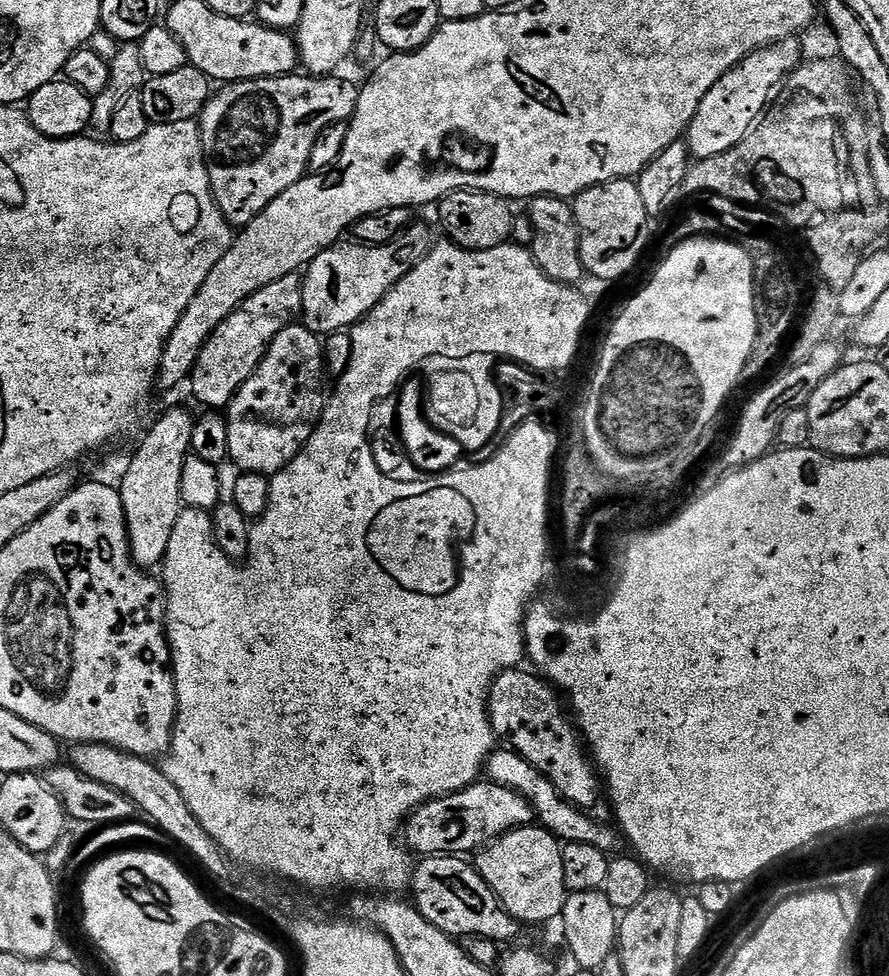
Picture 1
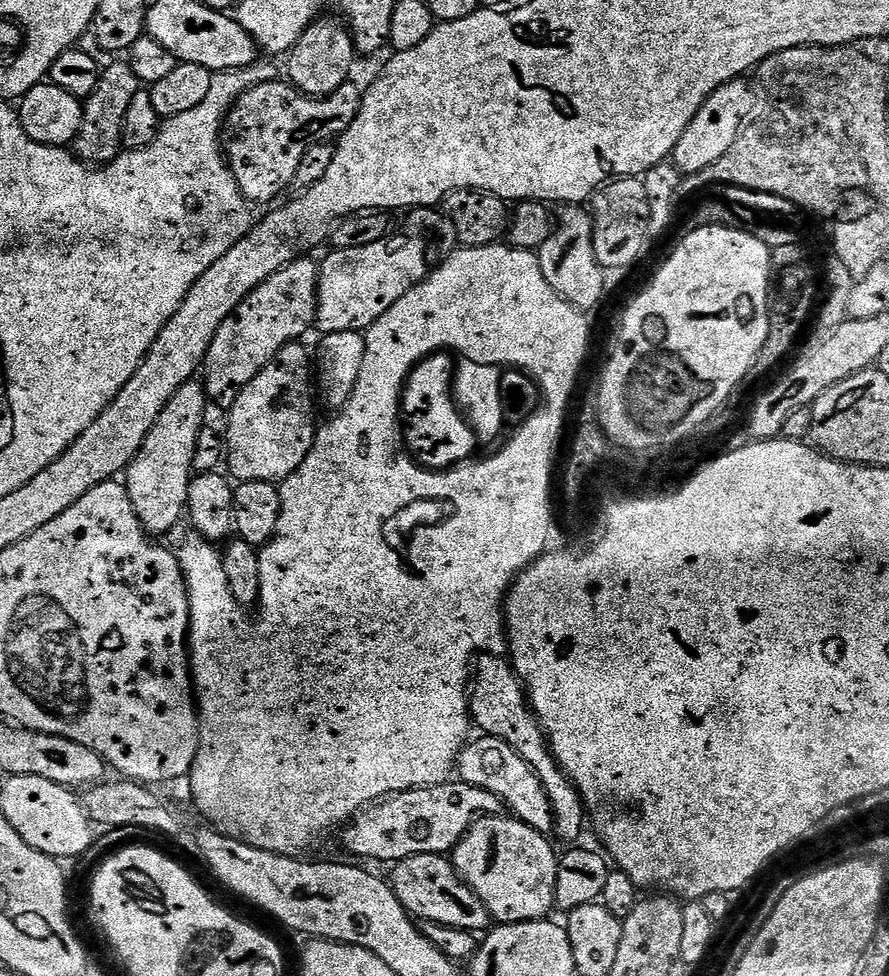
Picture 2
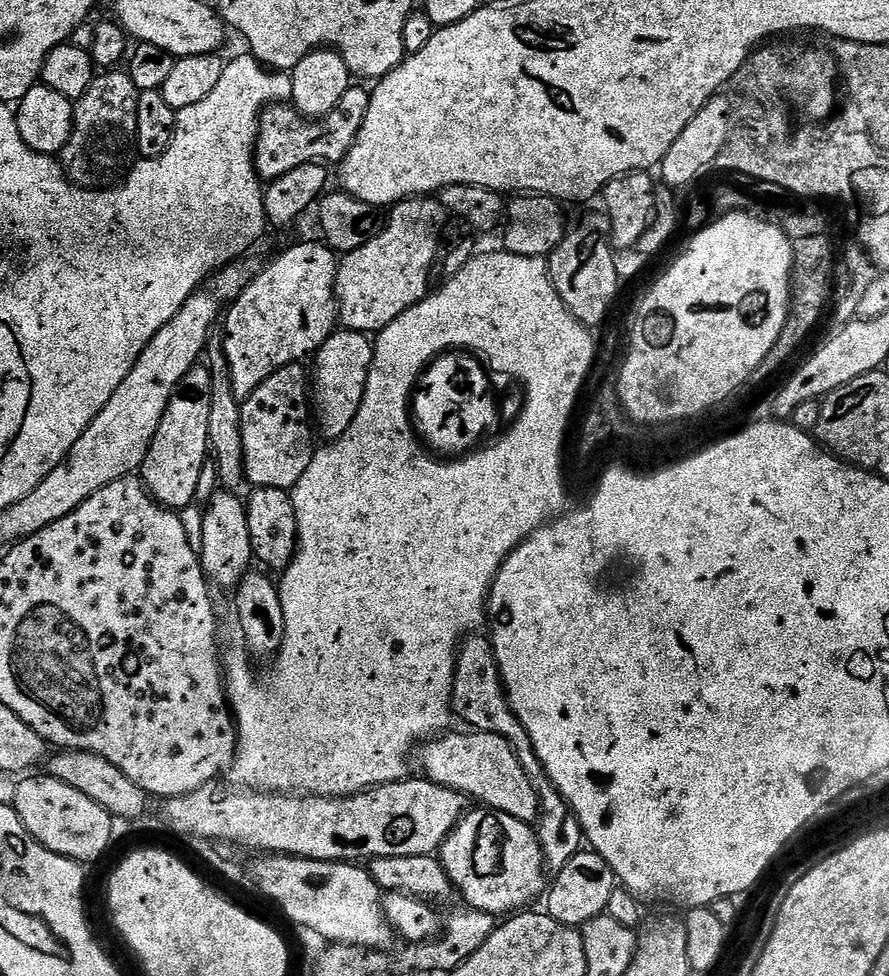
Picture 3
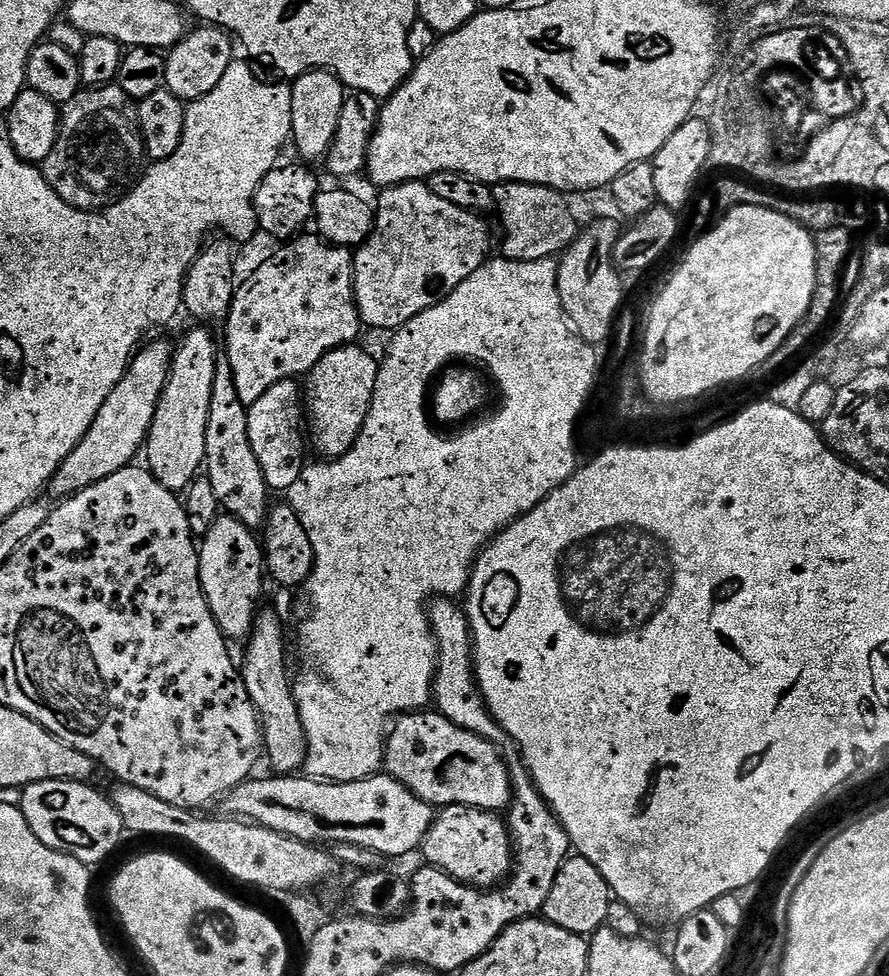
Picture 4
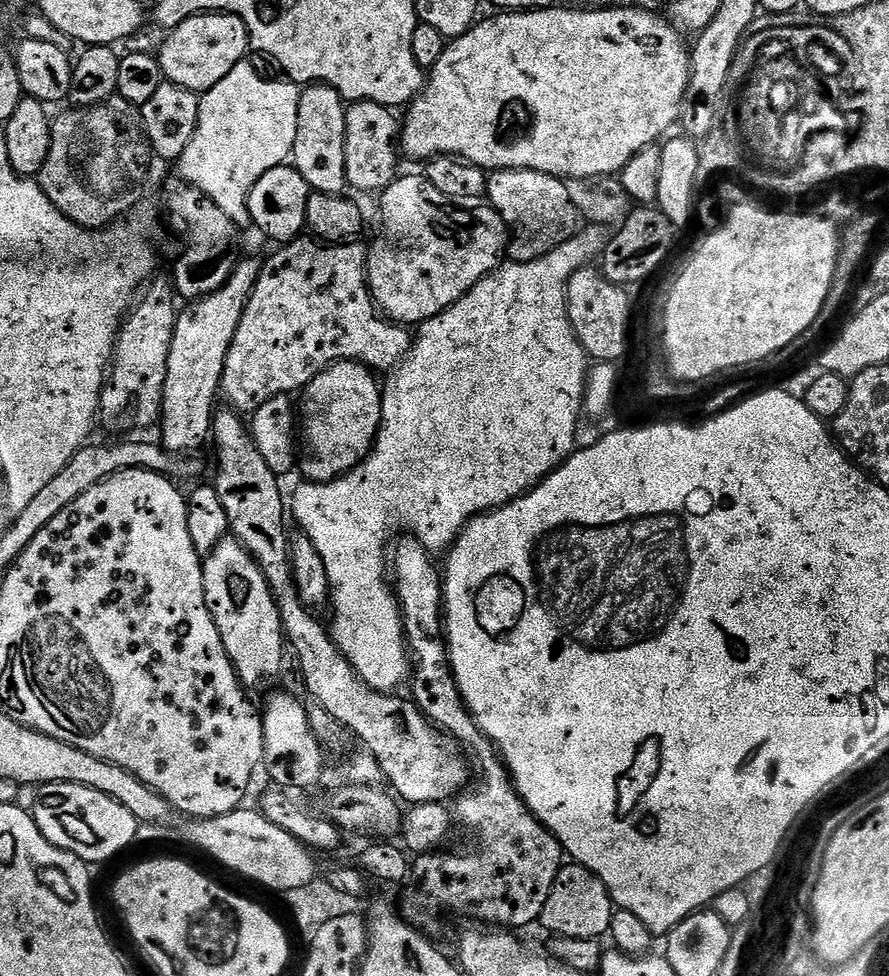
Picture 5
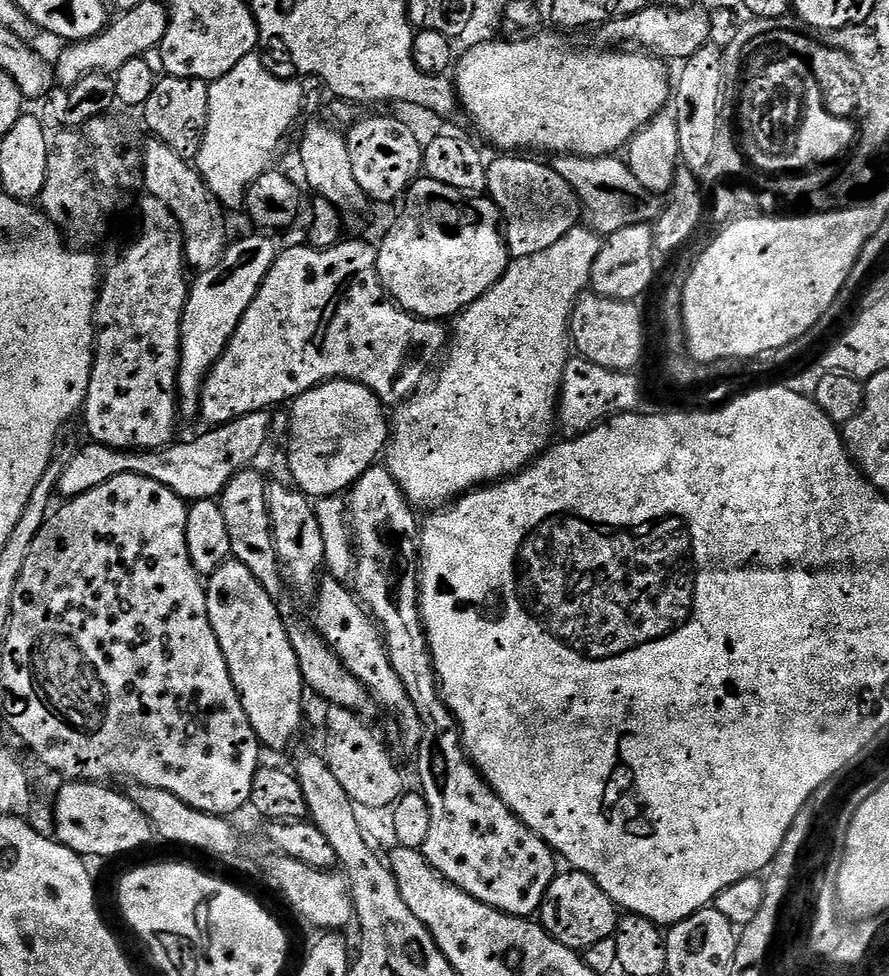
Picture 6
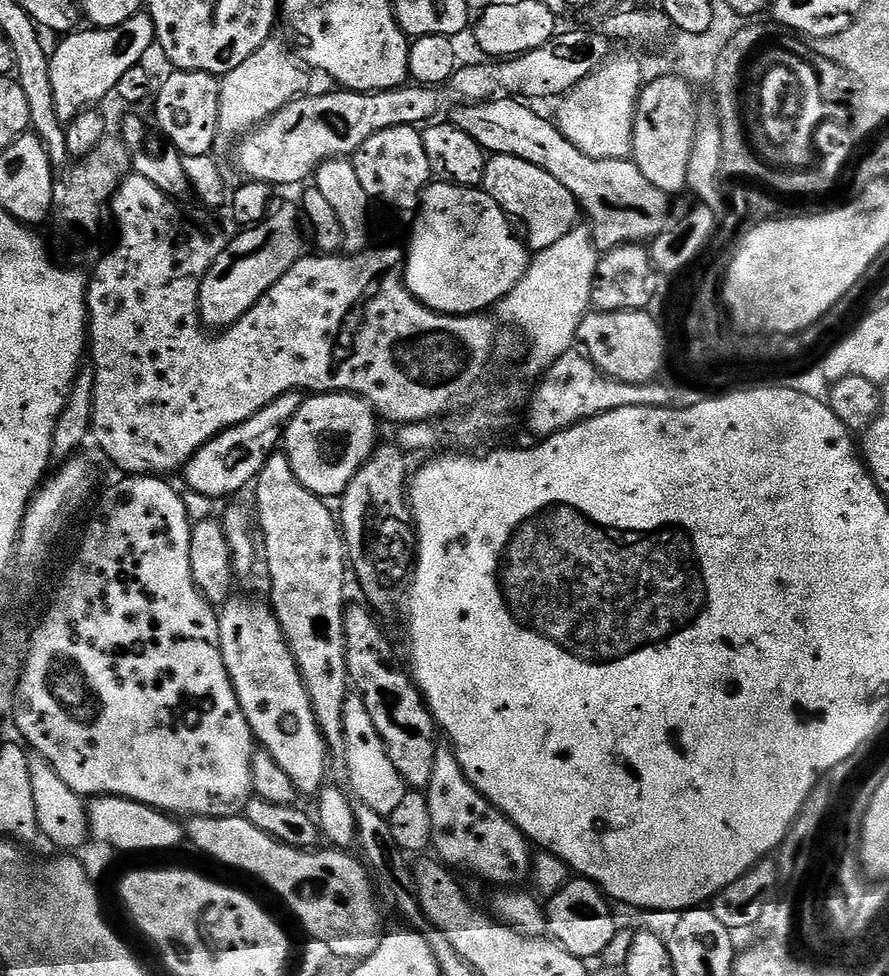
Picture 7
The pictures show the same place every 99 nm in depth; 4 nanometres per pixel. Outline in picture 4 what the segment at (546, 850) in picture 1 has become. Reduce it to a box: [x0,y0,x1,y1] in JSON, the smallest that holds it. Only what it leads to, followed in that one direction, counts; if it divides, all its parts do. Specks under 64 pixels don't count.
[423,804,514,890]

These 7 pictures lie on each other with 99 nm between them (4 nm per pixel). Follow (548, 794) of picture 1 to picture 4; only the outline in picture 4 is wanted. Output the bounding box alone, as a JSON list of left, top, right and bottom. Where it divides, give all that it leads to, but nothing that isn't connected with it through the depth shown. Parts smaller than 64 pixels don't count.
[384,710,514,814]

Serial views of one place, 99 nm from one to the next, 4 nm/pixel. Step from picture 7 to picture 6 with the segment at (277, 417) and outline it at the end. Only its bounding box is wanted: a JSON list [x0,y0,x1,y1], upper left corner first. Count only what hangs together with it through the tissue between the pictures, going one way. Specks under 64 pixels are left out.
[59,411,272,502]

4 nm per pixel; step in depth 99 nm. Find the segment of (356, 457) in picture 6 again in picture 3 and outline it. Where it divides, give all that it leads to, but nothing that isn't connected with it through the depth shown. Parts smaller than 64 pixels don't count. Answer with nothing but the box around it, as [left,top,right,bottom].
[310,330,373,441]

